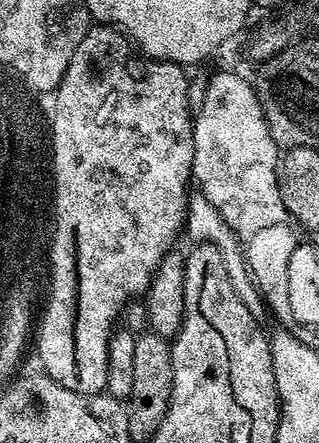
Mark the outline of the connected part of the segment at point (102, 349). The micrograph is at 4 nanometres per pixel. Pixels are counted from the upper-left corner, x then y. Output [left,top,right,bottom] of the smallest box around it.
[36,24,194,395]

